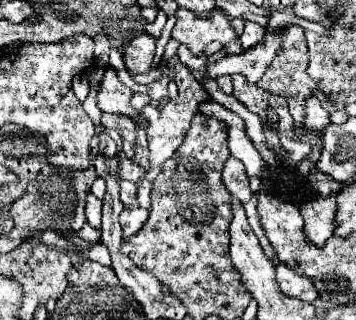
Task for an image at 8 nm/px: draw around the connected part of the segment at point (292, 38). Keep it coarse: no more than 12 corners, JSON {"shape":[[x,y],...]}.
{"shape":[[284,29],[280,53],[256,83],[286,97],[296,127],[317,87],[304,29]]}

